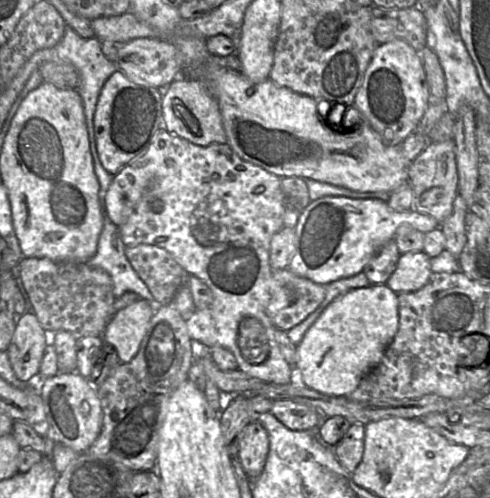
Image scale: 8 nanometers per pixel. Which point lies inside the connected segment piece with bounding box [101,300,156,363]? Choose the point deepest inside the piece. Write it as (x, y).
(125, 330)

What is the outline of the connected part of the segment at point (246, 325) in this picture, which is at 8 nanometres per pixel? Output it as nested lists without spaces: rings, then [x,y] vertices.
[[[247,316],[240,321],[237,344],[244,358],[253,364],[262,363],[268,356],[269,345],[265,329],[254,317]]]

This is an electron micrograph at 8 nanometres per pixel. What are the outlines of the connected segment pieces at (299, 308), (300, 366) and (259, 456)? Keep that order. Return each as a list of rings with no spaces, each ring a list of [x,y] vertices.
[[[285,268],[272,272],[269,293],[267,314],[277,329],[288,331],[319,307],[325,298],[325,286],[297,276]]]
[[[386,284],[350,290],[326,307],[297,345],[296,376],[318,393],[348,396],[380,362],[398,327],[398,294]]]
[[[251,421],[240,434],[238,458],[252,482],[264,469],[269,453],[269,437],[264,426]]]

